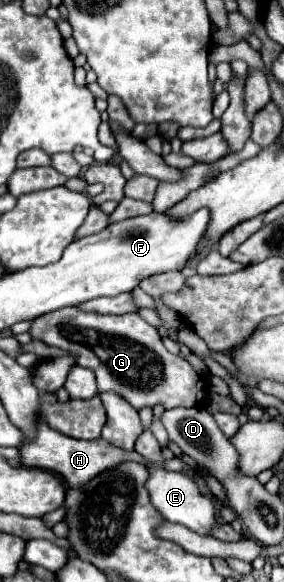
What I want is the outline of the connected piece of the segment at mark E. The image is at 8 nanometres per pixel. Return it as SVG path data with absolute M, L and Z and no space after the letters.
M144 432L138 442L136 442L136 452L144 458L146 468L148 468L148 480L146 480L146 490L150 494L150 500L154 508L164 516L168 522L182 524L190 530L196 530L198 534L208 534L210 528L216 524L216 508L208 496L204 496L196 484L196 480L190 474L182 472L170 472L162 466L164 456L158 440L152 436L152 432Z

